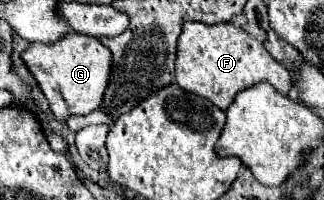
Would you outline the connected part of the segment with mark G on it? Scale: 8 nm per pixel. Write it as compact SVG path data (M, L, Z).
M66 33L54 43L30 43L22 53L22 61L30 69L40 91L46 95L54 121L66 123L70 115L88 115L102 103L110 77L112 55L98 39L80 33Z

